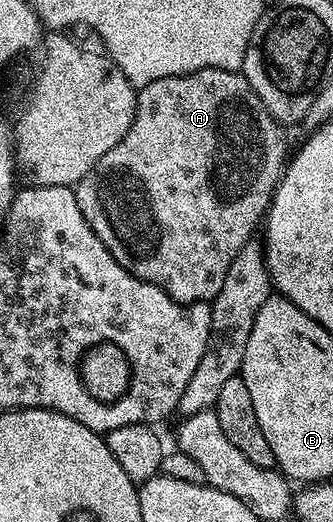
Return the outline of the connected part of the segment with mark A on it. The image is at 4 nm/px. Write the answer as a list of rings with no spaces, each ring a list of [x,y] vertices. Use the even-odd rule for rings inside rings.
[[[200,69],[194,73],[187,73],[184,77],[164,77],[163,79],[155,79],[155,83],[147,83],[137,89],[137,114],[131,123],[131,127],[127,131],[127,135],[123,135],[123,139],[119,139],[119,143],[115,143],[115,147],[111,147],[111,151],[107,151],[107,155],[103,155],[103,159],[99,159],[99,163],[95,163],[93,170],[87,175],[83,175],[83,179],[77,182],[75,192],[77,195],[77,202],[79,203],[79,211],[83,211],[83,219],[87,219],[91,231],[95,231],[95,235],[99,235],[103,247],[107,247],[107,251],[111,251],[111,255],[115,259],[115,263],[119,263],[119,267],[123,267],[131,275],[135,275],[139,279],[155,283],[155,287],[159,287],[164,293],[171,295],[171,299],[175,299],[181,305],[193,305],[197,301],[204,301],[206,303],[212,302],[213,298],[219,295],[219,287],[223,287],[223,279],[227,279],[227,267],[231,267],[231,259],[235,259],[235,255],[239,255],[239,251],[251,240],[254,236],[253,232],[255,232],[256,229],[258,232],[265,214],[269,211],[269,201],[273,198],[274,191],[277,190],[277,183],[281,180],[282,172],[287,164],[285,133],[286,130],[278,125],[277,120],[267,111],[267,107],[263,107],[259,95],[255,95],[251,83],[247,83],[245,74],[240,71],[231,69]]]

